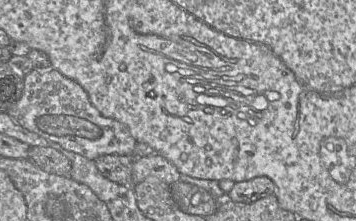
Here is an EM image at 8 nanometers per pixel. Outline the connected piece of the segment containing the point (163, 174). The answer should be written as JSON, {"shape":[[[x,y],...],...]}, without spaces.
{"shape":[[[154,153],[143,157],[133,156],[132,184],[147,177],[156,177],[168,185],[180,180],[177,167],[163,155]]]}

